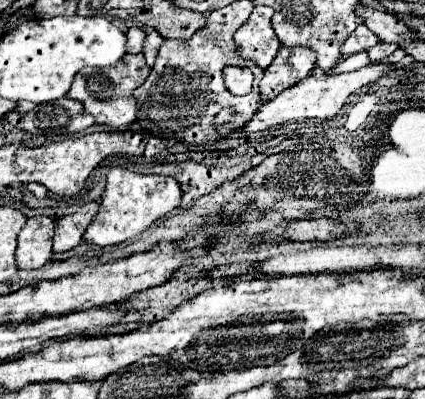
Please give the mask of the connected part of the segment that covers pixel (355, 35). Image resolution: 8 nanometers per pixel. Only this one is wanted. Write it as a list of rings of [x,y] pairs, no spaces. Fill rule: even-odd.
[[[363,23],[347,37],[347,41],[343,43],[343,57],[349,57],[357,51],[369,51],[371,47],[375,47],[379,43],[377,35],[373,31],[369,31]]]

